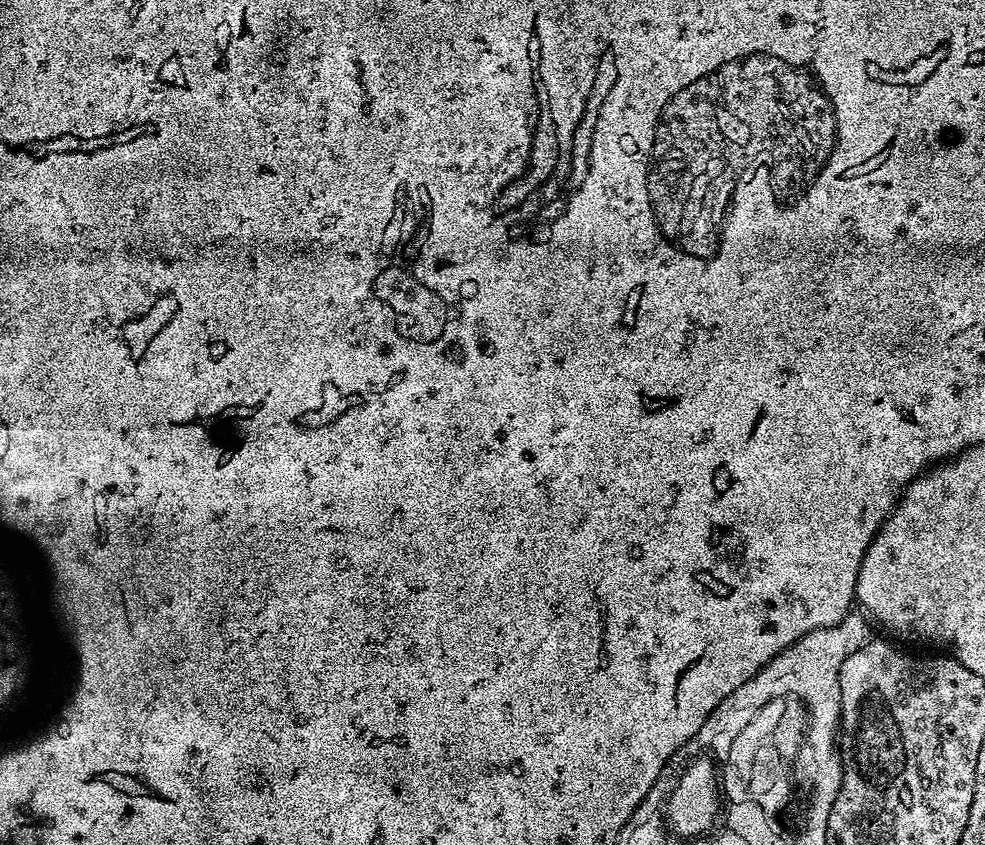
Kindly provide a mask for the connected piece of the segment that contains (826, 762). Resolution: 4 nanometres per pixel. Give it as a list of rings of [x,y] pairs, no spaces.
[[[850,610],[834,626],[807,632],[801,640],[794,642],[760,671],[764,676],[780,676],[780,672],[772,672],[772,668],[784,668],[784,688],[802,690],[803,696],[807,700],[812,700],[806,721],[807,735],[812,738],[812,748],[804,752],[804,760],[808,760],[812,752],[820,752],[820,768],[828,772],[828,776],[820,776],[820,792],[810,792],[813,796],[820,796],[816,812],[824,812],[824,792],[832,788],[832,751],[838,748],[842,702],[840,667],[847,656],[854,654],[854,650],[868,643],[870,639],[868,623],[870,623],[869,617],[863,611]]]

